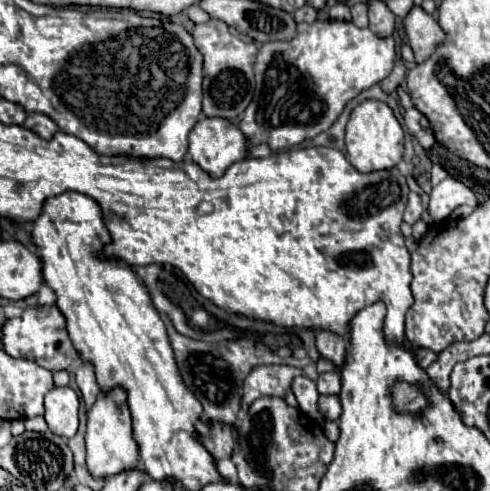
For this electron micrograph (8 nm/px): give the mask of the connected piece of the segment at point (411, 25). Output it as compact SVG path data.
M414 6L408 12L408 16L404 18L404 28L406 28L408 44L414 50L416 62L424 62L426 58L430 58L436 46L442 44L446 38L438 22L428 12L424 12L420 6Z

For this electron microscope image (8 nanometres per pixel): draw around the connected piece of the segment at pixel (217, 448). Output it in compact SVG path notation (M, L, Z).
M214 424L208 432L208 436L200 436L200 440L208 448L208 452L214 456L214 460L220 460L220 458L232 454L232 448L234 448L232 434L234 434L234 428L226 426L226 424Z

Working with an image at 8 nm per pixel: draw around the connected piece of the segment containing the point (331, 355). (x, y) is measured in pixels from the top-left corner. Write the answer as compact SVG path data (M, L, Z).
M316 332L316 346L318 346L318 354L330 362L334 362L338 368L346 362L346 338L342 336L334 336L332 332Z

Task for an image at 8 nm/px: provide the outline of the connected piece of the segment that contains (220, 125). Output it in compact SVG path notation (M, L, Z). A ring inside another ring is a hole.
M202 116L188 134L188 140L188 154L192 162L196 162L212 178L222 176L230 164L244 160L248 154L246 138L238 126L222 118Z

